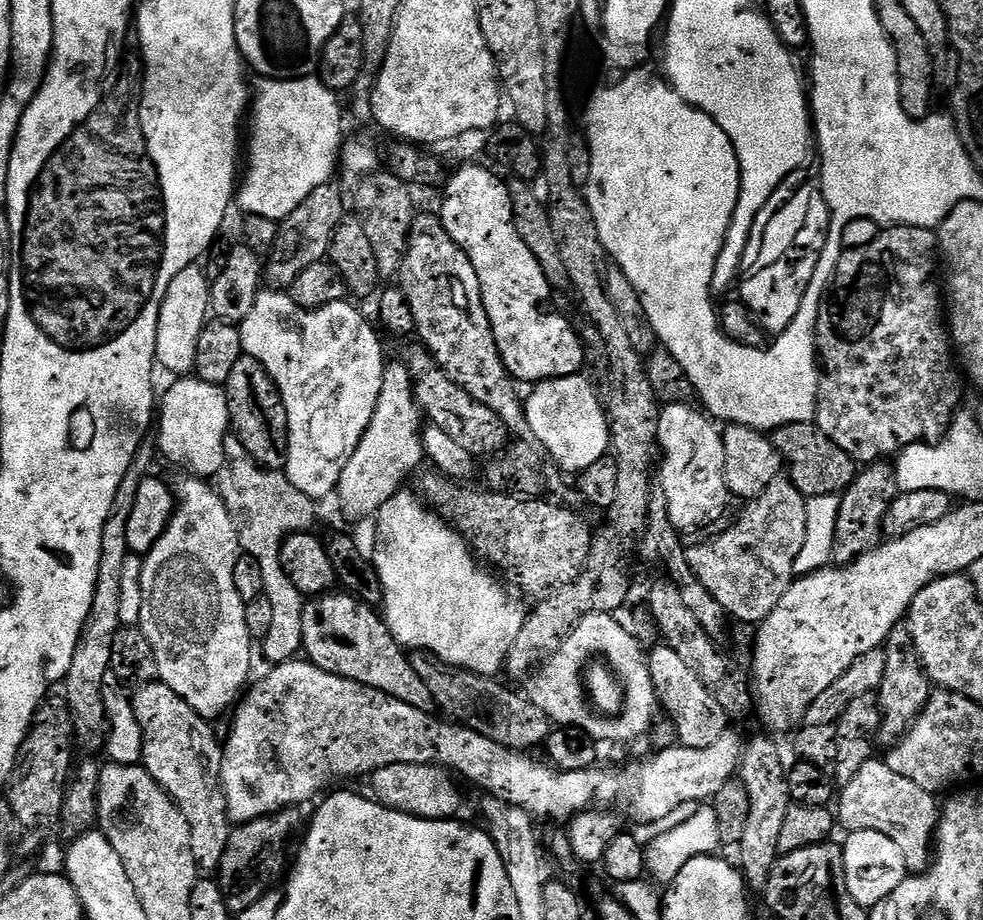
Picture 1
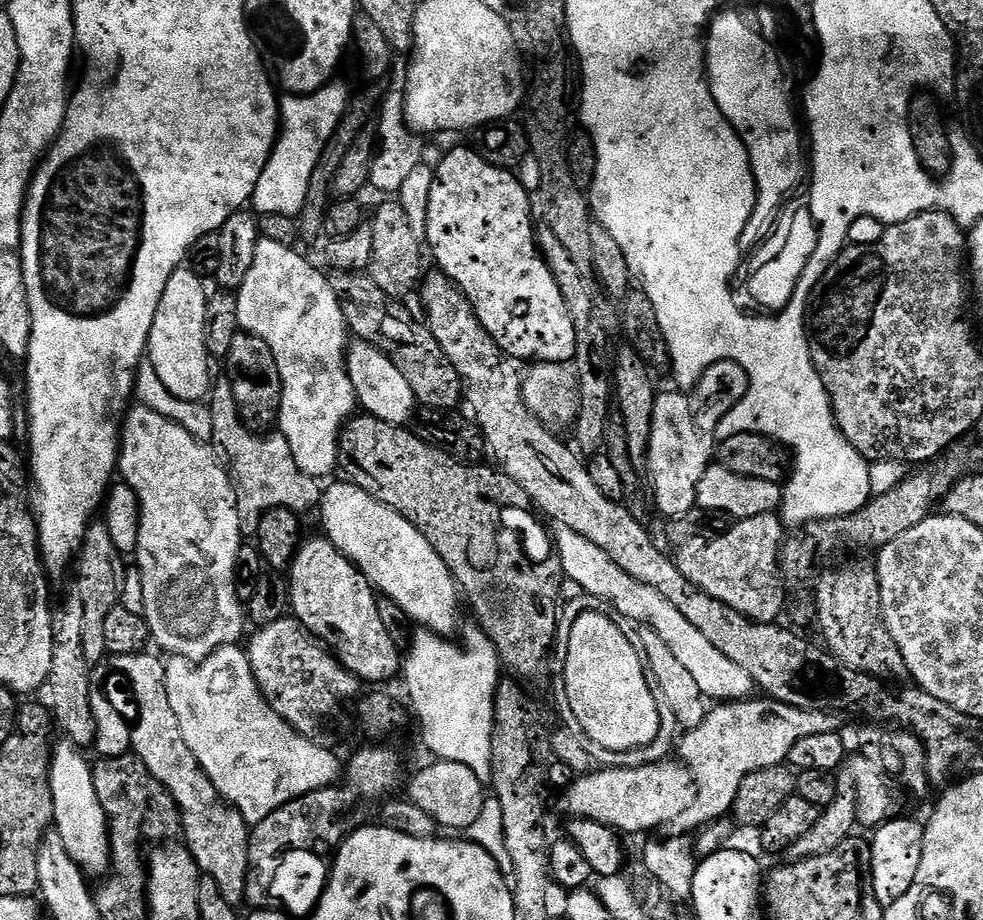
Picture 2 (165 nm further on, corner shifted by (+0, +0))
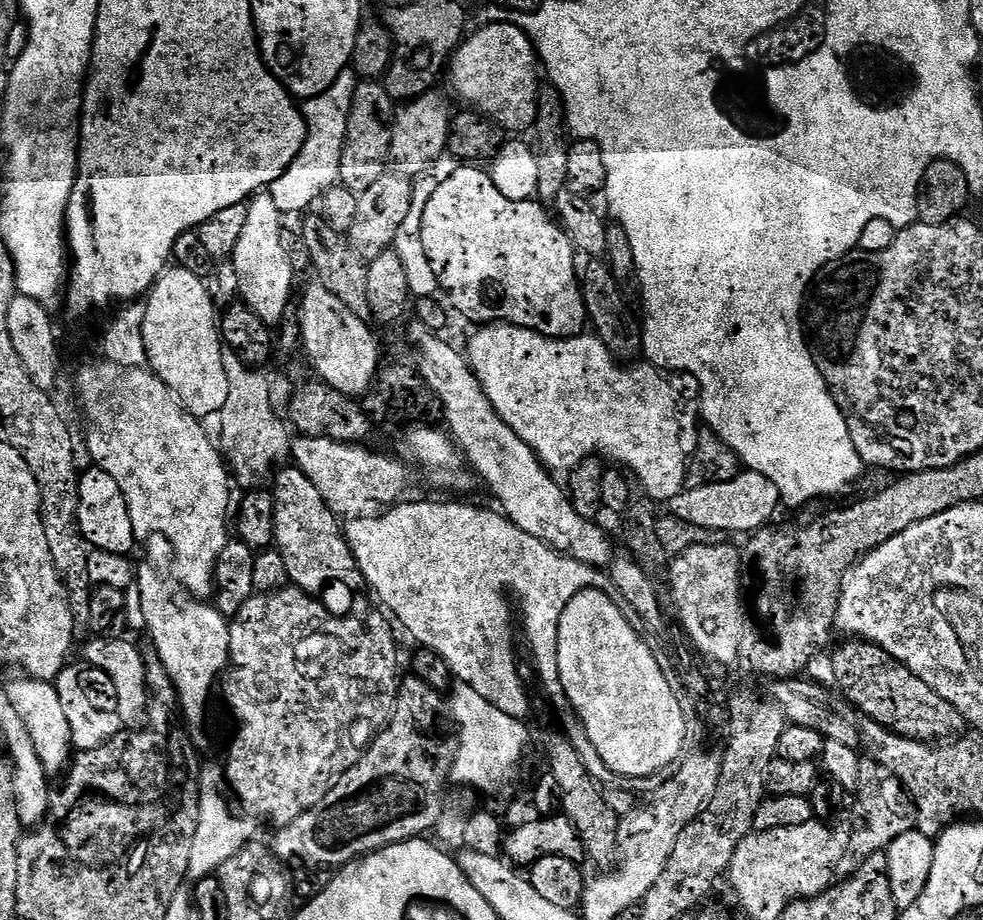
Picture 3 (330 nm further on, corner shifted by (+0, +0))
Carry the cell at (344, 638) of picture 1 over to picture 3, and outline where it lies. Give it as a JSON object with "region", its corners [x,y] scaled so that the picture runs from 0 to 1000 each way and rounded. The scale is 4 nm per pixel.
{"region":[[[289,507],[279,517],[281,545],[280,595],[291,610],[291,624],[300,638],[314,646],[326,646],[333,635],[351,635],[354,639],[371,638],[370,625],[354,592],[347,566],[323,537],[319,524],[307,510]]]}

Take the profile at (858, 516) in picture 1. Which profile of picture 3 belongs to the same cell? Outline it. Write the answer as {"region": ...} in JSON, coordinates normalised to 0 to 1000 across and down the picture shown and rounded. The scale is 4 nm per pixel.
{"region":[[[867,693],[859,700],[846,713],[846,735],[850,738],[850,743],[855,747],[855,752],[876,774],[876,779],[893,785],[898,791],[904,791],[906,796],[911,796],[916,800],[921,800],[926,804],[936,804],[939,809],[951,810],[953,807],[964,807],[976,801],[980,791],[983,791],[981,777],[962,759],[954,755],[938,737],[931,735],[926,727],[906,713],[901,707],[897,707],[891,700],[876,698]]]}

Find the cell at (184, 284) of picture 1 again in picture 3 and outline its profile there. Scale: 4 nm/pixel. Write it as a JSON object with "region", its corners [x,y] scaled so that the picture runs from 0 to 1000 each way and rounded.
{"region":[[[172,290],[167,299],[155,310],[146,330],[149,346],[144,354],[144,367],[149,372],[151,400],[178,428],[190,448],[200,454],[219,453],[230,441],[230,428],[234,428],[234,415],[230,415],[230,398],[226,398],[226,366],[222,355],[222,336],[217,330],[204,301],[193,293]]]}

